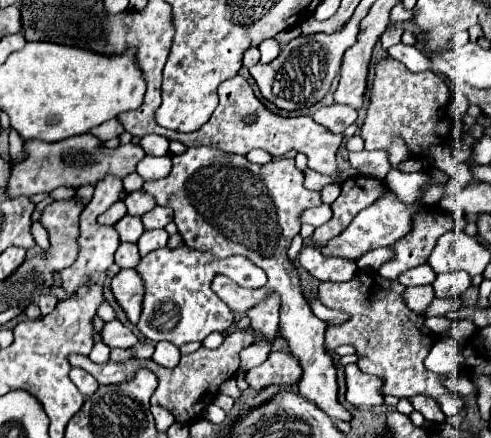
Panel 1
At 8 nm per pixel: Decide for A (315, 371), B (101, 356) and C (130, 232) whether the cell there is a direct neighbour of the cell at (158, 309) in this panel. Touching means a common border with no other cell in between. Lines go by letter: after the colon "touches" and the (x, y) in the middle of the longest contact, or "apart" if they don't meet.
A: touches (229, 276)
B: apart
C: apart

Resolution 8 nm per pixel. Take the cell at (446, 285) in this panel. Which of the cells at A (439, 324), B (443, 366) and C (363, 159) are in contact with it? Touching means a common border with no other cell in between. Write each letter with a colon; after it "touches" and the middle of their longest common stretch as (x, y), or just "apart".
A: apart
B: apart
C: apart

